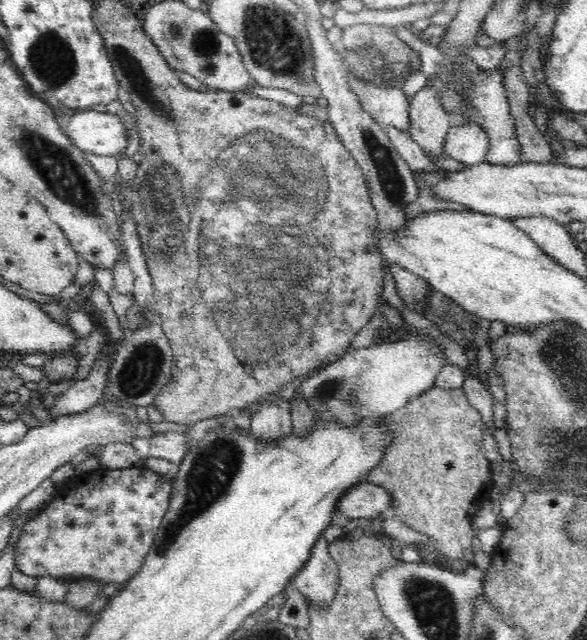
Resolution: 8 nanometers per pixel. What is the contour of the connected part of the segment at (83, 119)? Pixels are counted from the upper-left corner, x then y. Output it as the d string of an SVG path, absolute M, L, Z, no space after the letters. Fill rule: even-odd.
M92 109L77 111L68 127L60 128L84 153L103 156L125 151L129 139L133 138L129 126L124 125L120 116Z

